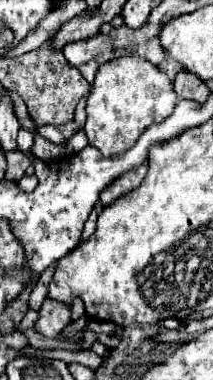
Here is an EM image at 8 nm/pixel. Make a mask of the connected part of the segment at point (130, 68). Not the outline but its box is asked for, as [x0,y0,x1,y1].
[86,57,178,157]

